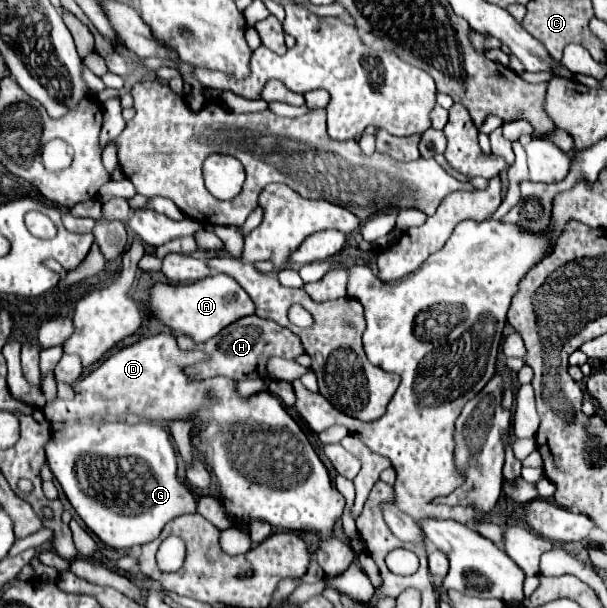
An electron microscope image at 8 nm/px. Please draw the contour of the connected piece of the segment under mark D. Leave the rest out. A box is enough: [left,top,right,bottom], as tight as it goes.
[67,333,355,579]

